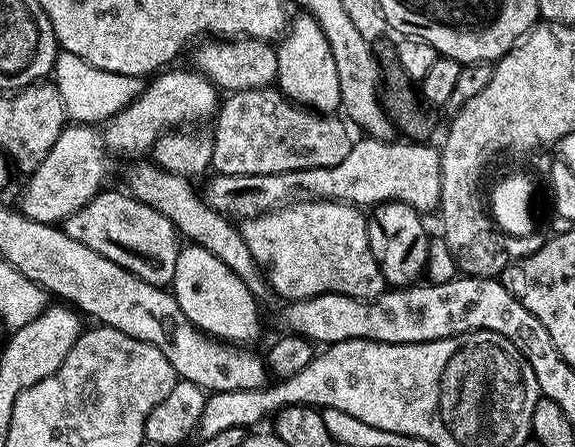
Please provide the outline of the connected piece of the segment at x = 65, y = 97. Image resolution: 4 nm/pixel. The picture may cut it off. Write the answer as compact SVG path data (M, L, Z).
M58 50L57 61L53 64L53 75L62 104L65 106L65 114L77 125L104 123L133 102L143 90L142 80L138 76L107 73L103 69L95 69L70 51Z

